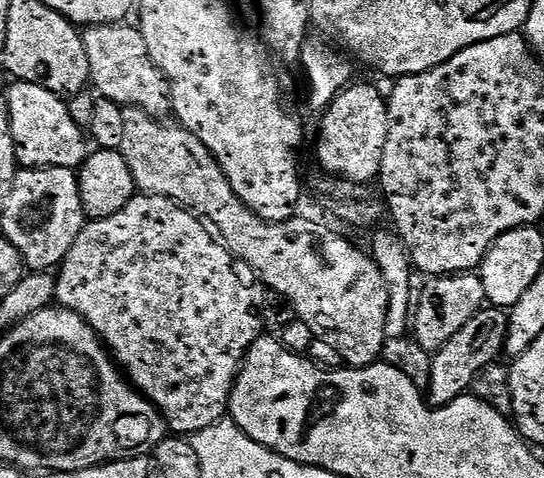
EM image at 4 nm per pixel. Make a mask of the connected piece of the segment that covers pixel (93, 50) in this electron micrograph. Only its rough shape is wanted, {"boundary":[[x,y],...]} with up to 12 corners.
{"boundary":[[141,30],[81,32],[90,83],[103,99],[165,120],[170,83]]}

